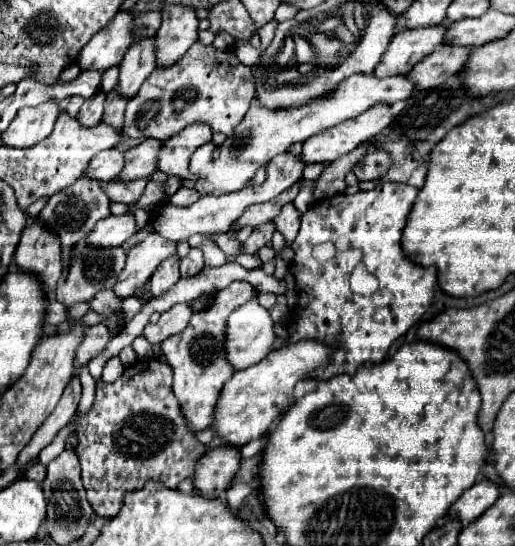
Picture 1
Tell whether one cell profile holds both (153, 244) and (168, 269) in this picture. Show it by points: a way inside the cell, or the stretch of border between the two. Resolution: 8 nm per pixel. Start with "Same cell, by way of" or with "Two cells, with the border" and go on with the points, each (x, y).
Two cells, with the border (148, 283), (158, 265), (164, 259), (175, 255), (177, 252)

